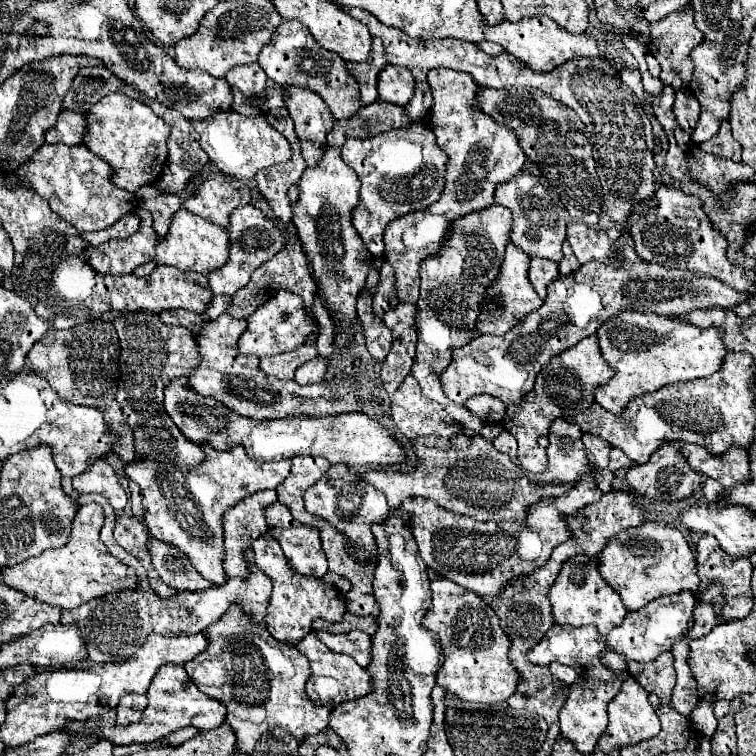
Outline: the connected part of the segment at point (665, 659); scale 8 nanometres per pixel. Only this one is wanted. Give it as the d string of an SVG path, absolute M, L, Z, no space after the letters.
M663 652L651 664L629 664L629 674L639 680L647 692L657 692L661 704L669 704L671 690L675 686L675 670L671 652Z

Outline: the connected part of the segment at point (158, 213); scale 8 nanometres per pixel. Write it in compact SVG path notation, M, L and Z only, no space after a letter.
M145 184L135 192L139 206L149 210L153 216L153 228L159 236L167 234L171 216L181 208L181 198L173 192L163 192L155 184Z

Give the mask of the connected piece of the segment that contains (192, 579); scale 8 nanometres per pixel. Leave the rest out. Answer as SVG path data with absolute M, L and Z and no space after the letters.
M149 536L147 550L151 554L155 570L159 572L161 580L167 582L167 586L191 592L207 590L211 586L203 576L199 576L199 572L195 572L195 568L191 568L189 558L173 544Z

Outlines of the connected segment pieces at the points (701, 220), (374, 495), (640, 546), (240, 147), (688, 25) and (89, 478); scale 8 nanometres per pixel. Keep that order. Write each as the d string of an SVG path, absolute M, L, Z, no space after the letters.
M659 188L655 198L647 202L649 214L643 204L635 206L631 216L627 216L627 234L635 242L635 252L645 262L655 262L663 268L689 270L697 276L711 276L723 284L735 288L737 292L749 292L755 284L755 272L733 266L727 256L727 240L719 230L709 226L707 216L701 210L699 200L671 188Z
M331 466L325 472L325 476L305 492L305 508L309 514L327 520L349 540L347 544L349 556L353 556L363 566L373 566L377 562L379 552L377 552L371 526L387 520L389 506L387 506L385 496L377 492L375 488L371 488L371 484L359 480L359 476L349 472L347 466Z
M645 522L641 526L619 532L619 536L611 538L607 550L601 552L599 572L619 592L627 610L639 610L661 594L679 594L689 590L699 602L711 604L717 616L723 614L723 584L713 580L703 588L703 582L697 576L697 560L693 558L685 536L677 528Z
M231 112L231 114L213 116L211 120L201 120L201 122L197 120L193 122L193 126L201 136L201 148L207 152L209 160L223 174L235 178L253 178L259 170L291 158L289 142L275 128L271 128L263 120L263 116L247 118L237 112Z
M691 6L683 8L681 12L673 12L669 16L665 16L663 20L651 24L651 40L649 40L649 54L655 56L655 60L661 64L661 80L669 86L673 86L675 90L683 90L689 86L691 78L693 78L693 70L695 70L695 64L691 60L691 52L693 48L697 48L699 44L705 42L705 36L703 32L697 30L695 26L695 12Z
M105 458L91 460L85 472L73 476L73 490L79 494L105 496L115 512L121 512L127 504L127 494Z

